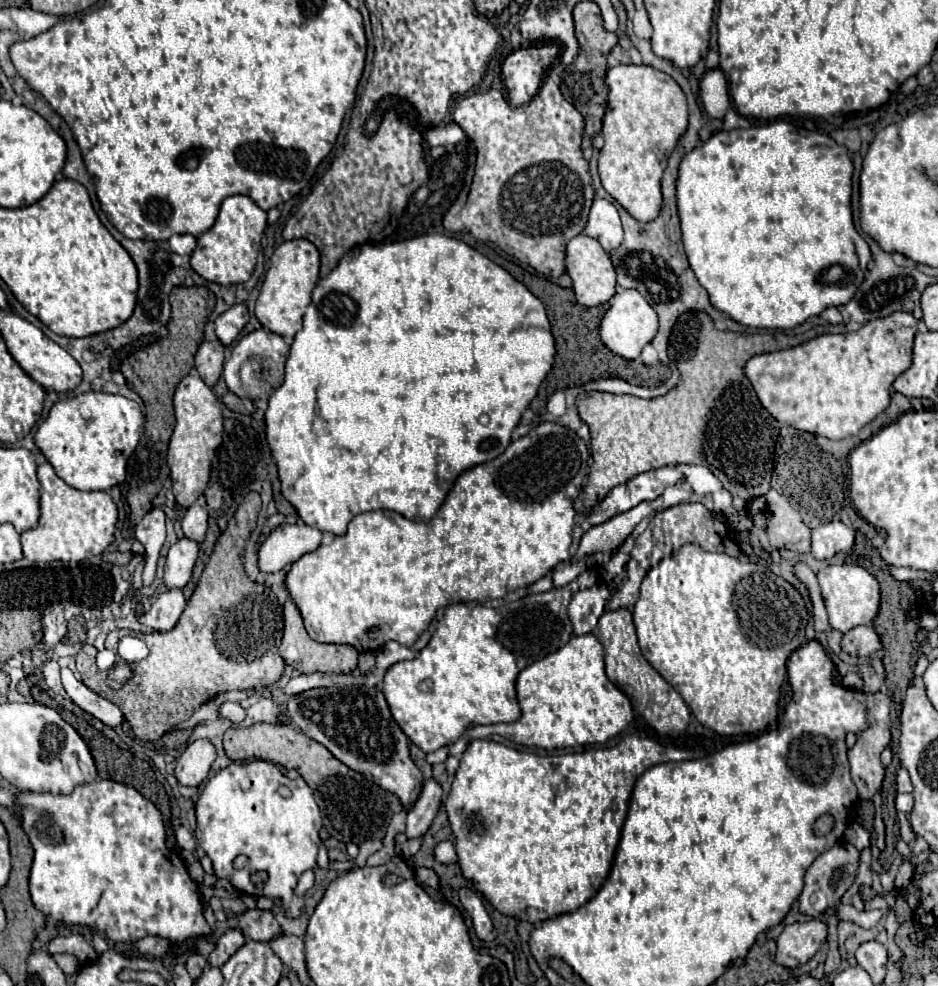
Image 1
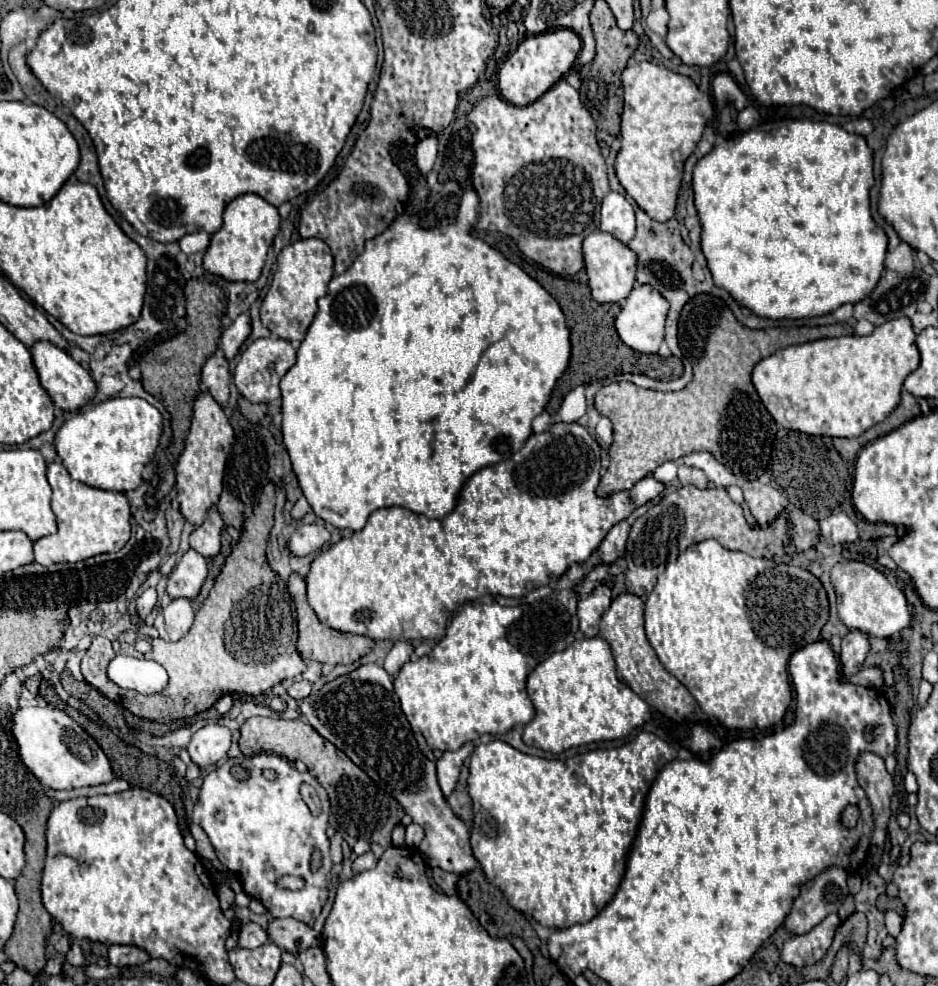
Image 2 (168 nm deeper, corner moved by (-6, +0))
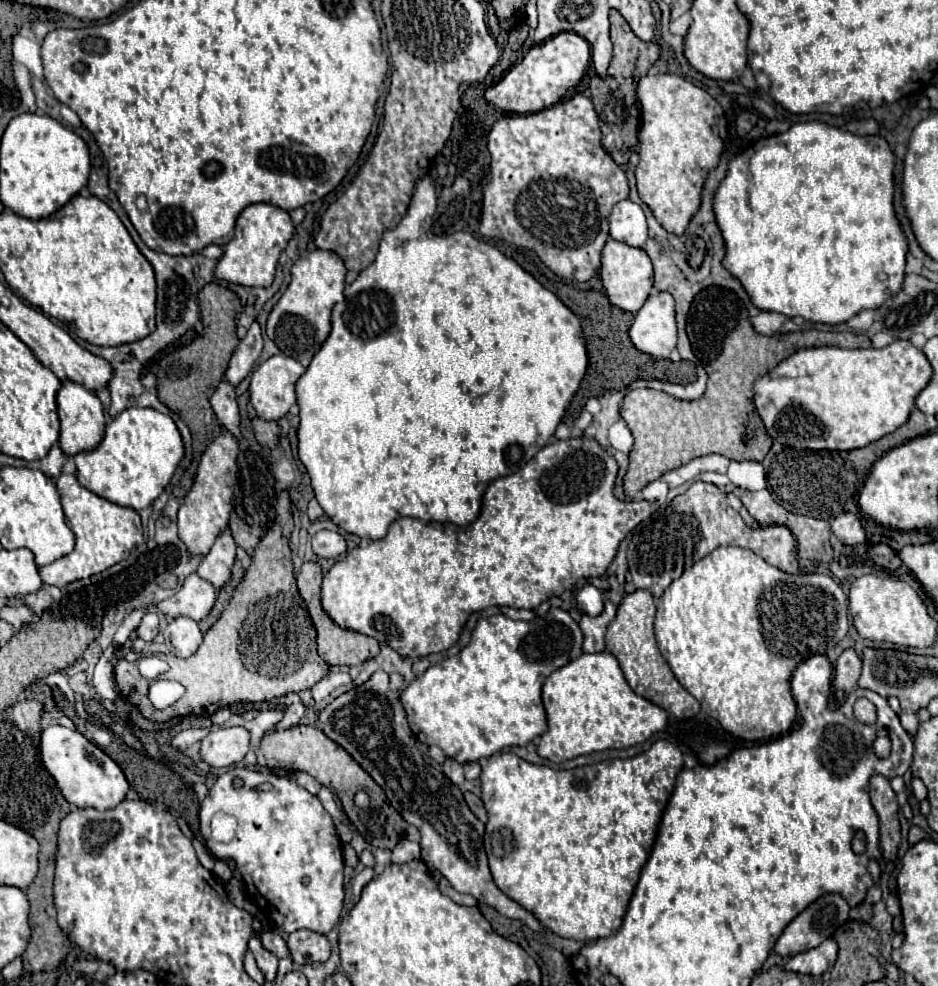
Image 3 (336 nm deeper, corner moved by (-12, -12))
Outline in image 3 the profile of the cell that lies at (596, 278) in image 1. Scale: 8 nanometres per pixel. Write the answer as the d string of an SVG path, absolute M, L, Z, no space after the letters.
M610 239L602 249L602 267L600 267L600 279L604 285L604 291L608 295L608 301L630 313L638 313L638 309L644 305L652 291L652 263L650 257L636 247L630 247L626 243Z

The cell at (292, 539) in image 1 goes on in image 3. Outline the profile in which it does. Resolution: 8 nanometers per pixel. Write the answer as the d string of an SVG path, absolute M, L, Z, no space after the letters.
M318 531L312 537L312 551L318 557L338 557L346 551L346 541L336 531Z

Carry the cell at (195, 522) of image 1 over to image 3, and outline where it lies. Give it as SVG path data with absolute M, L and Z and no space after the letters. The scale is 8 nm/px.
M224 529L216 537L216 541L214 541L212 549L208 551L208 555L202 557L196 573L202 579L210 581L216 589L220 589L230 579L234 559L236 559L236 543L234 543L232 533L228 529Z

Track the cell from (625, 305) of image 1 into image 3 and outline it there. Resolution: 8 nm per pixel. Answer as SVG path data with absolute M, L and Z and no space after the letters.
M652 291L628 331L634 347L654 359L666 359L676 347L674 297Z

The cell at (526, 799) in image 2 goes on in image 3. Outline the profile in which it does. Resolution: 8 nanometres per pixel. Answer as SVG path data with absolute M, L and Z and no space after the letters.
M664 739L632 759L610 759L574 771L532 765L514 753L490 757L482 767L480 781L482 803L488 811L484 849L494 883L558 937L592 941L614 935L622 925L642 865L652 851L662 811L682 767L680 749Z

